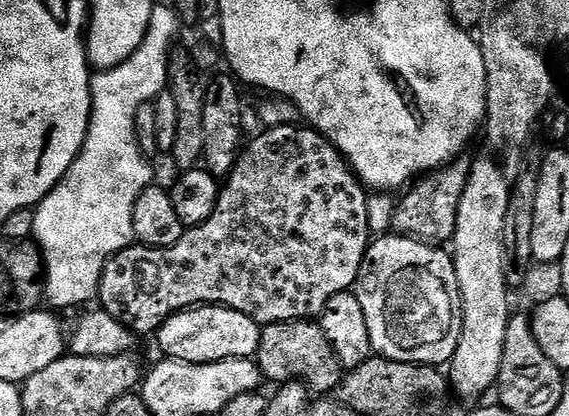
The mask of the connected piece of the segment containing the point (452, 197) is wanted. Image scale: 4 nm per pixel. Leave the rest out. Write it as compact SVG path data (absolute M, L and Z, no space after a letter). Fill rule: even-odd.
M462 155L454 157L443 168L435 169L432 173L426 173L420 179L414 180L404 190L405 198L398 200L393 206L392 232L403 237L413 237L426 245L448 246L455 235L459 203L463 199L463 191L467 191L472 170L473 157Z

